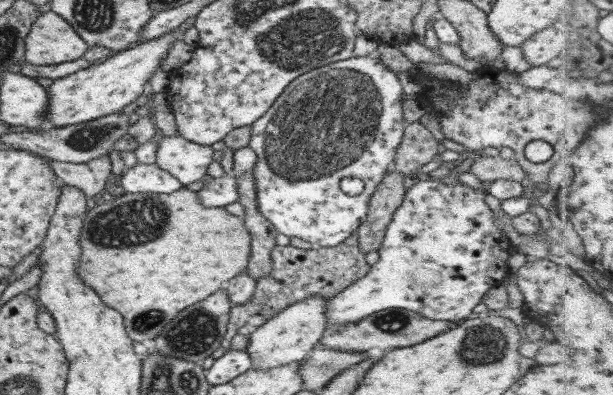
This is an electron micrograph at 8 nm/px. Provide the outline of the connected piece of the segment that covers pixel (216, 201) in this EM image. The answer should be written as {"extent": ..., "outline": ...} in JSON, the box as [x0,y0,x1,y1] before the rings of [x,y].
{"extent":[196,176,238,207],"outline":[[[231,176],[206,178],[201,190],[196,192],[203,206],[224,207],[238,200],[236,180]]]}

